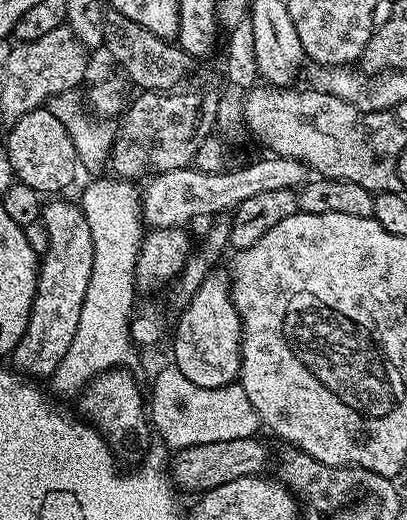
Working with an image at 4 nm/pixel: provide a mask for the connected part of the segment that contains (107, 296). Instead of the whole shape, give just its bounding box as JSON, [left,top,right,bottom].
[48,175,146,396]

